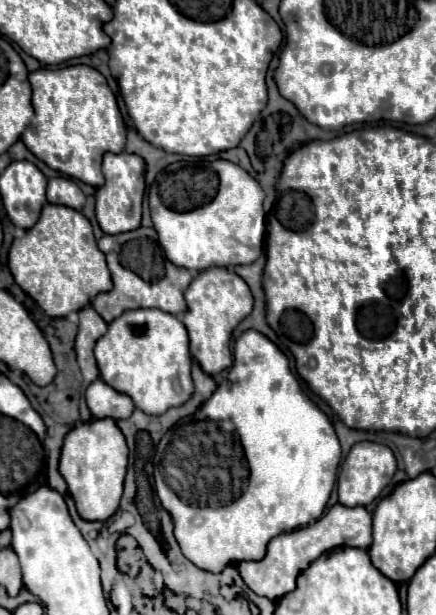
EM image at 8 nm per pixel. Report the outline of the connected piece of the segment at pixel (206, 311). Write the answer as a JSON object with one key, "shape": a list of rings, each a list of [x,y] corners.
{"shape":[[[213,267],[201,271],[185,291],[187,311],[183,313],[183,325],[187,327],[189,341],[191,341],[191,355],[201,365],[207,375],[221,373],[223,369],[231,367],[231,335],[233,329],[251,313],[253,309],[253,295],[247,283],[237,275],[227,271],[225,267]]]}

